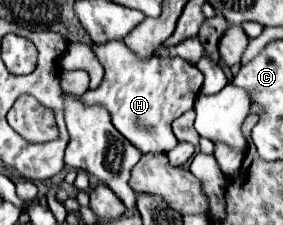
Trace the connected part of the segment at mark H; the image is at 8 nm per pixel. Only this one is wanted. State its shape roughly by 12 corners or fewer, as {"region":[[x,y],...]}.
{"region":[[118,40],[92,44],[106,74],[76,96],[112,114],[142,154],[178,144],[202,72],[182,58],[140,62]]}

